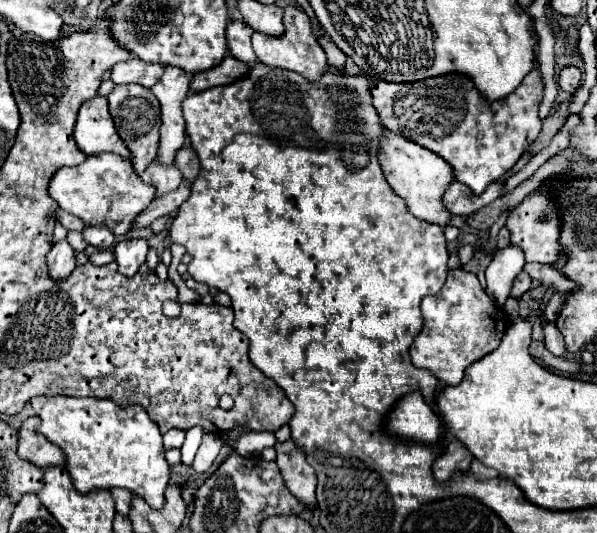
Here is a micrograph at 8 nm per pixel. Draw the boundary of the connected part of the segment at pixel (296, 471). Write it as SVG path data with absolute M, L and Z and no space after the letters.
M278 442L276 446L276 464L280 474L288 486L288 490L304 504L314 506L314 490L316 490L316 474L314 468L306 462L304 450L294 442Z

